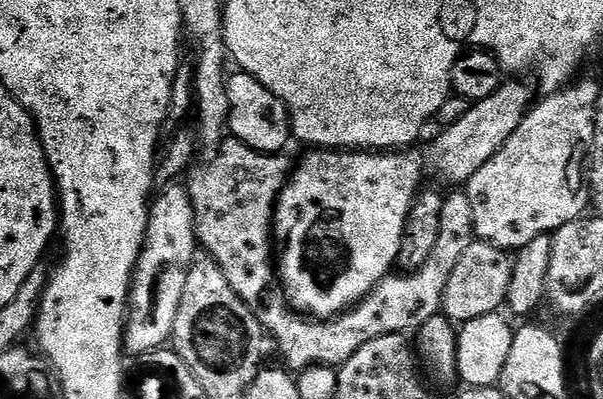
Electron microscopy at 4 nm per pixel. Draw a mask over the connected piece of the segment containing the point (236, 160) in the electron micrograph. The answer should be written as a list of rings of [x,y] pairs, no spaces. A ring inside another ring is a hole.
[[[225,139],[217,145],[213,158],[206,165],[198,164],[188,174],[187,188],[191,195],[191,207],[195,211],[195,231],[200,248],[217,264],[219,271],[227,278],[227,283],[247,303],[247,307],[259,319],[261,328],[265,330],[268,340],[277,344],[286,366],[293,371],[302,371],[312,365],[340,367],[359,351],[359,347],[371,343],[371,339],[379,339],[392,333],[408,334],[417,331],[433,316],[441,313],[441,304],[445,292],[449,290],[451,271],[455,271],[455,263],[463,259],[463,251],[471,247],[475,239],[475,214],[471,211],[471,199],[464,191],[448,194],[441,208],[441,226],[439,240],[435,242],[435,251],[423,263],[423,267],[402,272],[402,277],[390,275],[373,288],[372,293],[353,306],[347,313],[332,319],[310,319],[306,314],[297,312],[285,299],[281,290],[279,269],[275,264],[275,234],[273,232],[273,213],[277,210],[277,200],[285,190],[291,176],[291,161],[285,158],[284,152],[260,153],[247,147],[242,141]]]

